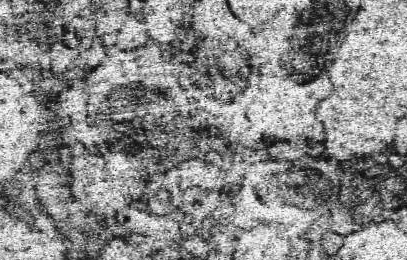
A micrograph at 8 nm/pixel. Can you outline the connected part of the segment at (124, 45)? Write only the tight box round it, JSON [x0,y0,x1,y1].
[118,18,150,52]

